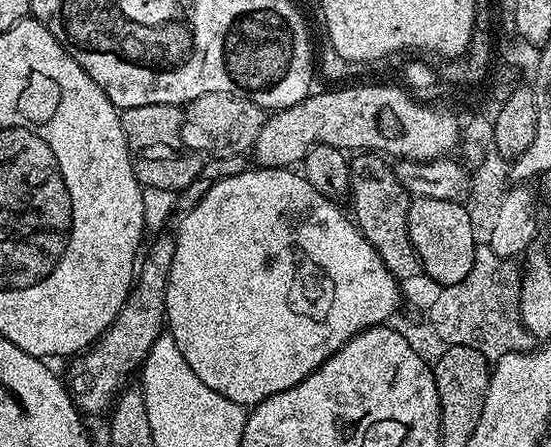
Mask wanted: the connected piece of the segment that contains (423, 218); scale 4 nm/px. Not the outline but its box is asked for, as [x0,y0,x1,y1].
[408,197,476,287]

